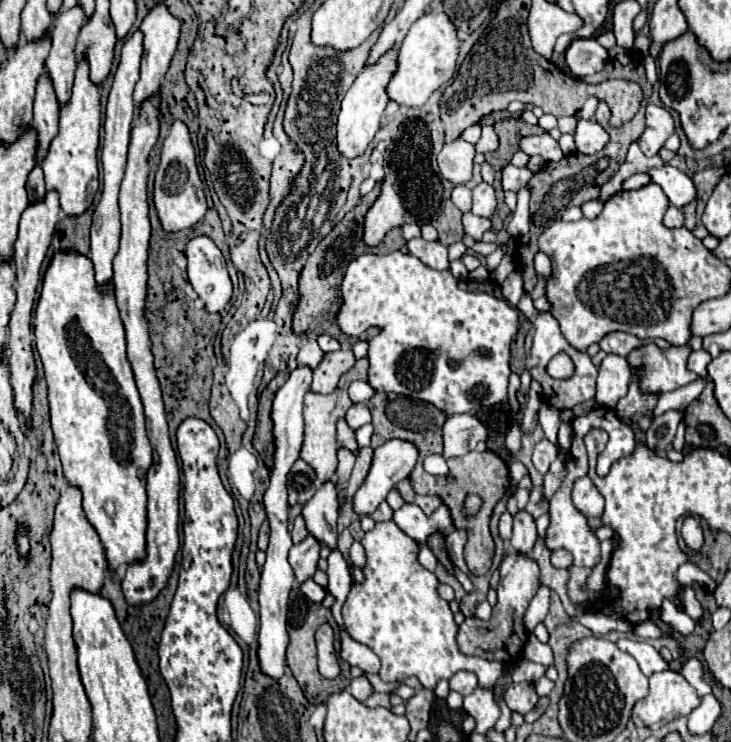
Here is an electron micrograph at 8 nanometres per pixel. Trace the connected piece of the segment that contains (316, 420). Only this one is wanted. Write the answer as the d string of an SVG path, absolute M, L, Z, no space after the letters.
M358 359L356 365L346 375L342 375L334 393L322 395L322 393L308 391L304 397L304 445L302 445L300 457L316 471L320 481L328 481L336 471L336 465L338 465L338 461L336 461L336 449L338 449L336 421L342 419L346 415L346 411L354 405L348 397L348 385L356 379L368 381L368 359Z

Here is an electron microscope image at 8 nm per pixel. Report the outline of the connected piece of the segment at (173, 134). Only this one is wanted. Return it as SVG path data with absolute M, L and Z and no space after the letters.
M174 121L168 137L162 143L160 165L154 183L154 205L164 231L180 231L196 225L206 213L206 199L202 193L202 183L196 167L196 153L190 141L188 127L182 121Z

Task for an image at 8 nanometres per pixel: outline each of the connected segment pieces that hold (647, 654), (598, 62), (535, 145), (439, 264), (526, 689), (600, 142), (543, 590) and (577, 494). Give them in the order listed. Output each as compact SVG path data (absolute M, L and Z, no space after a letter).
M622 637L622 639L618 639L616 645L618 645L622 651L630 653L630 655L638 661L638 665L640 665L640 669L642 669L644 675L652 675L652 673L656 673L656 671L668 669L668 663L660 657L660 653L658 653L654 647L652 647L650 643L646 643L646 641L632 641L632 639Z
M574 39L566 51L566 63L576 77L586 77L602 71L608 61L608 51L594 39Z
M542 133L542 135L530 135L524 137L520 141L520 149L528 155L540 155L546 157L548 161L560 161L564 157L560 145L556 139L550 137L550 133Z
M410 239L408 249L412 255L416 255L422 263L426 263L432 269L448 269L448 251L440 241L424 241L424 239Z
M521 682L512 683L506 691L506 705L510 707L510 711L516 711L520 715L526 715L530 709L534 709L538 695L534 691L534 683Z
M578 121L578 129L576 129L576 147L578 153L584 155L592 155L596 151L600 151L606 143L608 143L608 133L596 123L596 121Z
M540 585L536 595L533 597L528 611L526 611L526 617L524 617L524 625L526 629L532 633L532 629L546 617L549 611L550 604L550 587L546 585Z
M580 477L572 489L572 503L584 517L602 517L604 497L592 485L588 477Z

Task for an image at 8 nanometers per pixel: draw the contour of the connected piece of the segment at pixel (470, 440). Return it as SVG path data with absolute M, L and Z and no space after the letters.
M462 413L448 417L444 425L444 455L460 457L476 447L478 441L488 439L486 425L476 417L476 413Z

